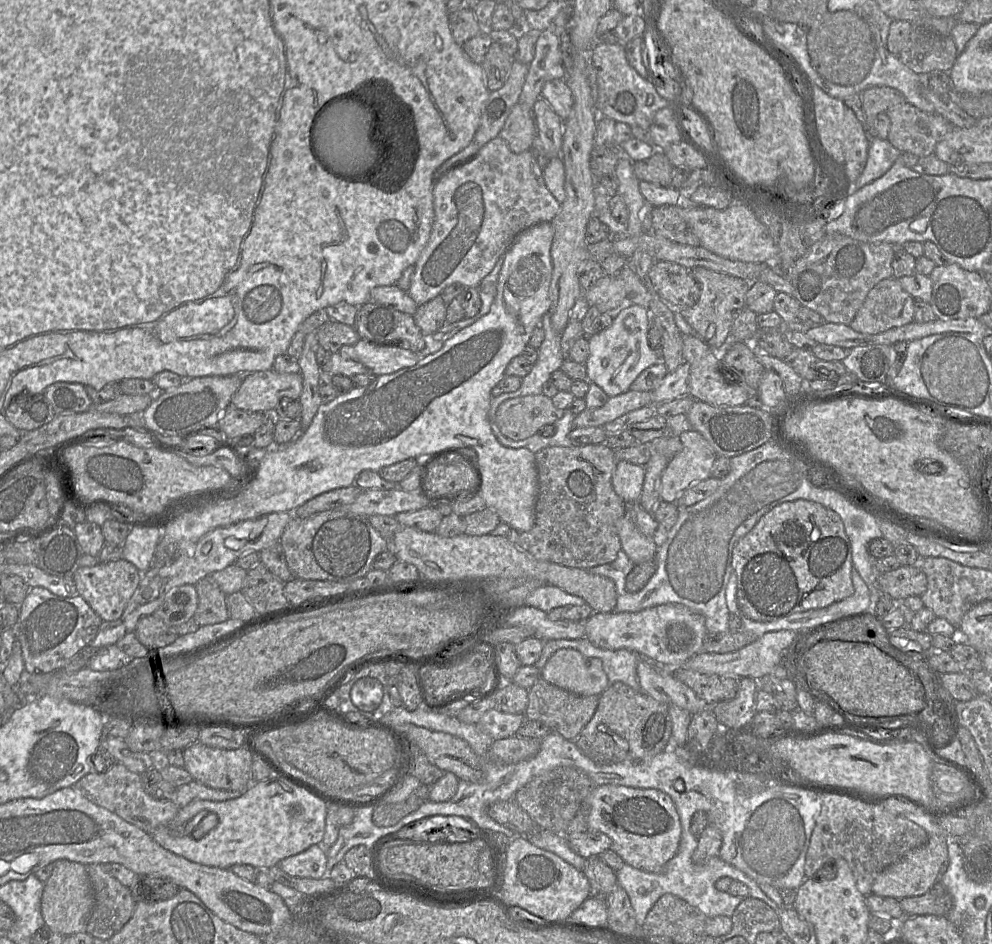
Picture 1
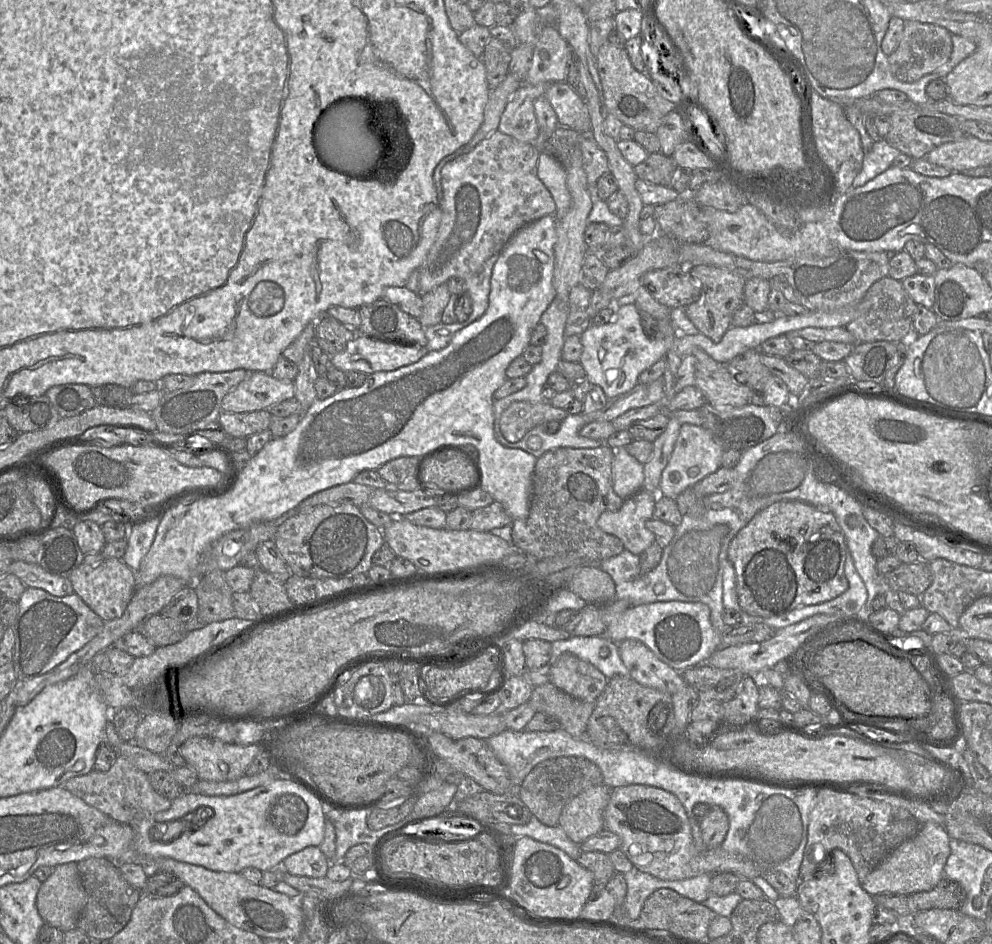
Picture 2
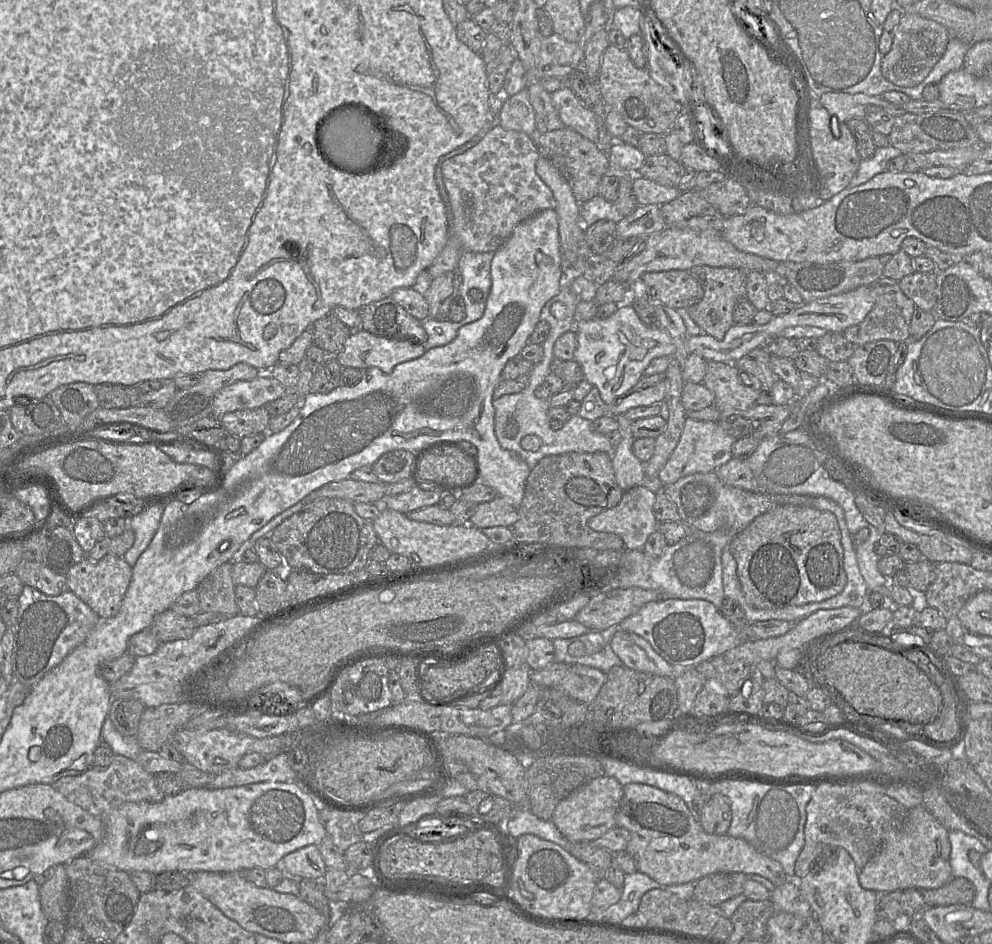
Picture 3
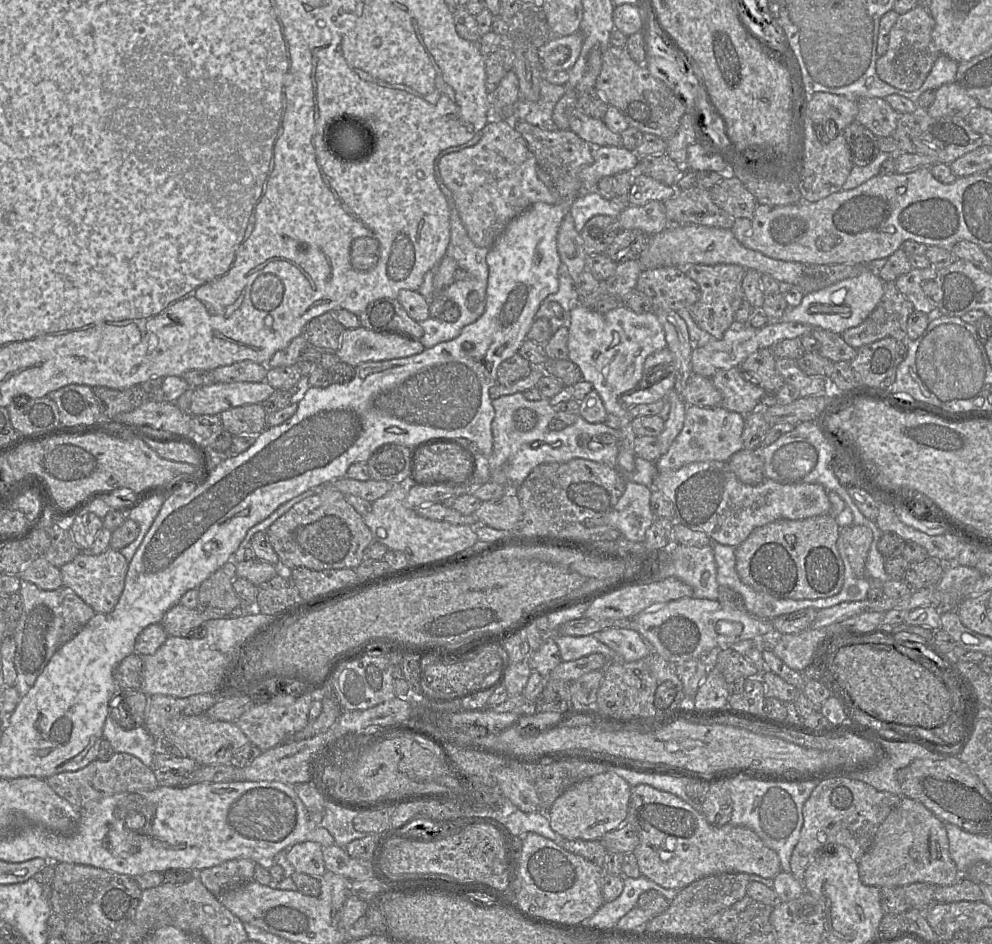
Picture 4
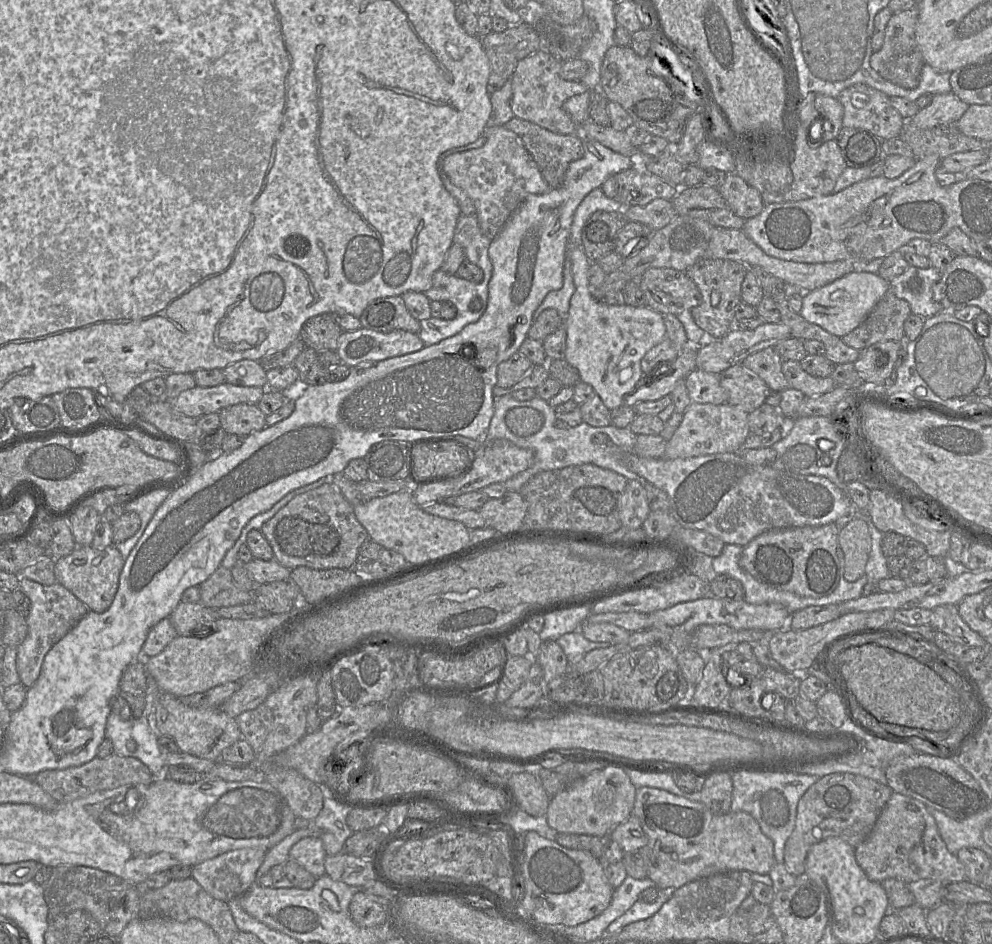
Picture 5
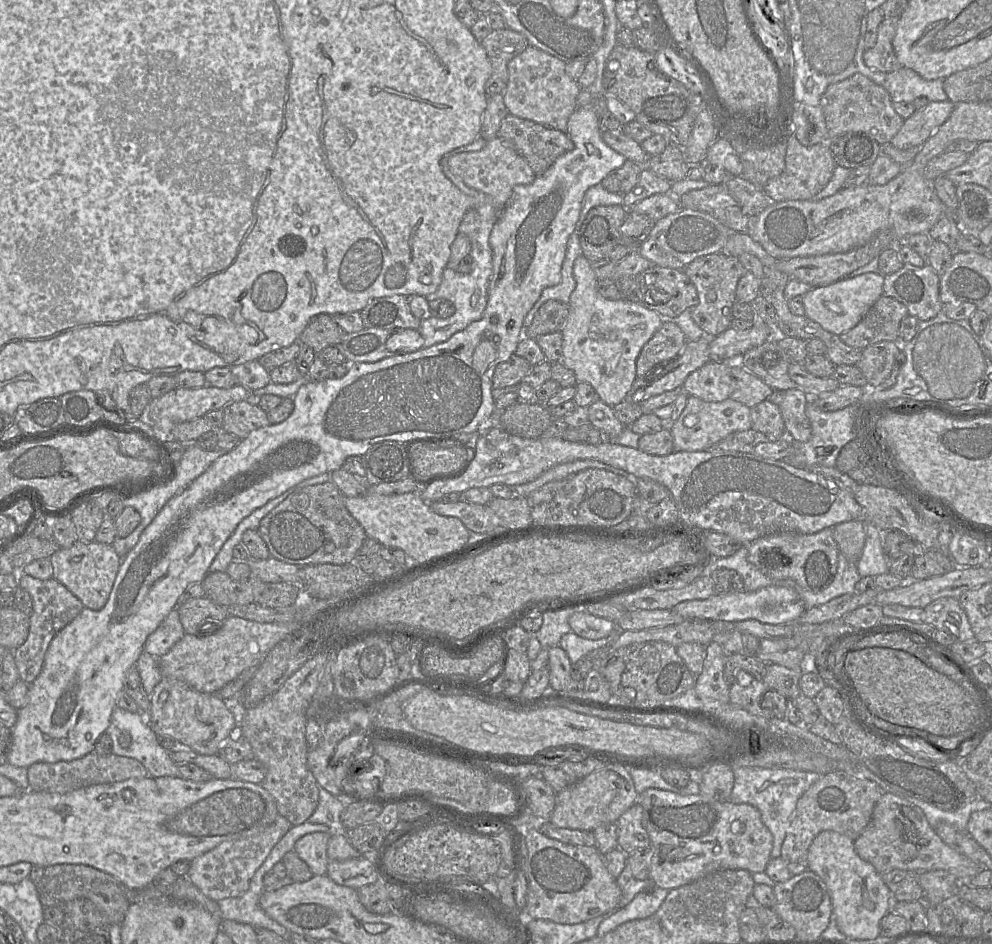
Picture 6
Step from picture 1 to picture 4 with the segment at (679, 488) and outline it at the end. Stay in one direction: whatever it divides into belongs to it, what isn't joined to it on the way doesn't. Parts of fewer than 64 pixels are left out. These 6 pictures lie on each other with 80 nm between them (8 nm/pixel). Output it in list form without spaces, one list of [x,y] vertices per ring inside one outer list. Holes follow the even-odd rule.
[[[688,405],[681,432],[667,453],[661,455],[655,462],[658,473],[677,470],[694,462],[728,461],[731,456],[743,449],[744,423],[744,415],[729,411],[722,406],[698,407]]]

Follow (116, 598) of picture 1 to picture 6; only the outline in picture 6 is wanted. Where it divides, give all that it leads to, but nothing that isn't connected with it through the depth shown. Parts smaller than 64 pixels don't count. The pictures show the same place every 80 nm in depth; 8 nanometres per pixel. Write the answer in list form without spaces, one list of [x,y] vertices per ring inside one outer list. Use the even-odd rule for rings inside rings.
[[[77,541],[70,548],[60,548],[51,557],[53,579],[64,585],[84,605],[94,611],[101,610],[107,603],[119,572],[122,558],[112,545]]]

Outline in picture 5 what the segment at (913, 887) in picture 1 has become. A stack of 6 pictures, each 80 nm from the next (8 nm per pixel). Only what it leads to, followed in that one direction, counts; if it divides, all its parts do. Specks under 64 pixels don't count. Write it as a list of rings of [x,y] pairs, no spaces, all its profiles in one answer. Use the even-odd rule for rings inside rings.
[[[897,792],[892,793],[868,838],[855,848],[855,858],[866,876],[880,883],[887,878],[905,883],[930,878],[944,884],[967,879],[964,865],[948,851],[927,806]]]

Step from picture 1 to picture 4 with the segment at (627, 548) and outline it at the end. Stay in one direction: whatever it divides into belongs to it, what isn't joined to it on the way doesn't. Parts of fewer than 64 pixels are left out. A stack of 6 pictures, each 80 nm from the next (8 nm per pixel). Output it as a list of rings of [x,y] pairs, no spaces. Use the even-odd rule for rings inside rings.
[[[627,481],[614,508],[600,518],[585,521],[586,527],[611,526],[618,529],[625,539],[643,542],[646,531],[655,520],[650,505],[651,491],[650,487]]]

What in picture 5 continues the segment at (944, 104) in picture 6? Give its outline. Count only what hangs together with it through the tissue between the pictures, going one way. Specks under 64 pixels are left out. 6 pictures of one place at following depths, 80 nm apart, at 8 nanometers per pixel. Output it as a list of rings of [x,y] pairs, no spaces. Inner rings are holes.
[[[952,92],[935,94],[929,105],[920,109],[910,120],[923,129],[933,128],[946,123],[956,123],[966,112],[969,105]]]

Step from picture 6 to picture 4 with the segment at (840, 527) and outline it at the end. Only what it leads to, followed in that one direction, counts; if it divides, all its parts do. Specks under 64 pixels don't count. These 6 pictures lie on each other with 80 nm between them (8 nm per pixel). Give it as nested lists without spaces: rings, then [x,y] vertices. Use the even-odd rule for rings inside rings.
[[[863,525],[841,528],[846,555],[856,577],[866,577],[865,564],[872,543],[872,532]]]

